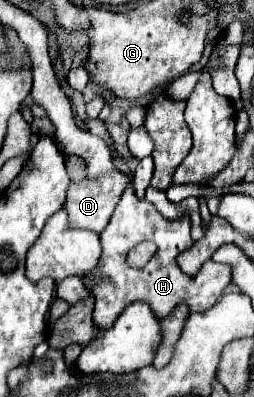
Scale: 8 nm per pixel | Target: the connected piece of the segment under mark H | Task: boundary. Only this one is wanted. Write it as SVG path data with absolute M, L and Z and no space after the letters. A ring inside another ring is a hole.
M132 184L124 188L124 194L120 202L116 204L116 210L100 234L104 254L94 268L94 274L102 280L96 284L90 284L90 290L94 294L94 324L100 330L108 330L116 318L122 314L122 310L132 302L148 302L158 318L166 318L176 306L188 304L190 312L206 310L218 302L222 290L230 284L230 266L218 264L208 260L194 276L186 276L180 266L176 264L176 256L190 248L194 240L190 238L190 220L182 218L176 222L168 222L154 210L154 206L148 200L138 200L134 194ZM144 240L154 240L158 244L156 256L144 266L144 268L130 268L126 264L126 254L130 248Z

